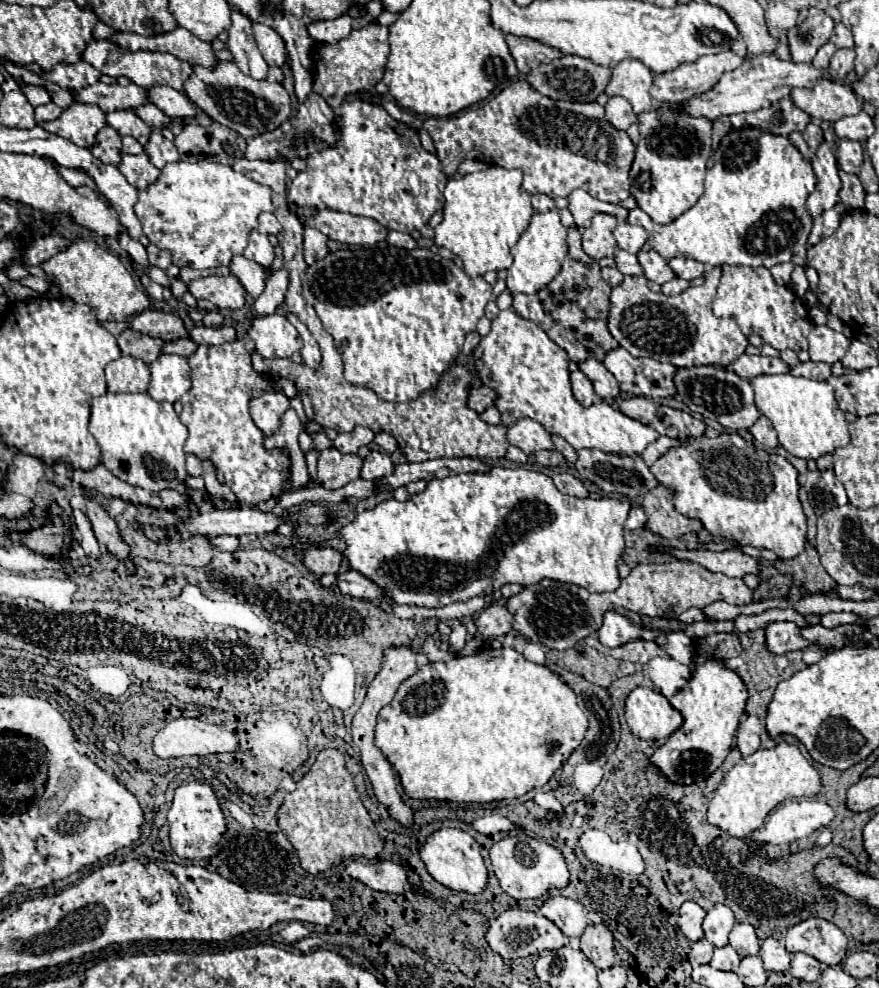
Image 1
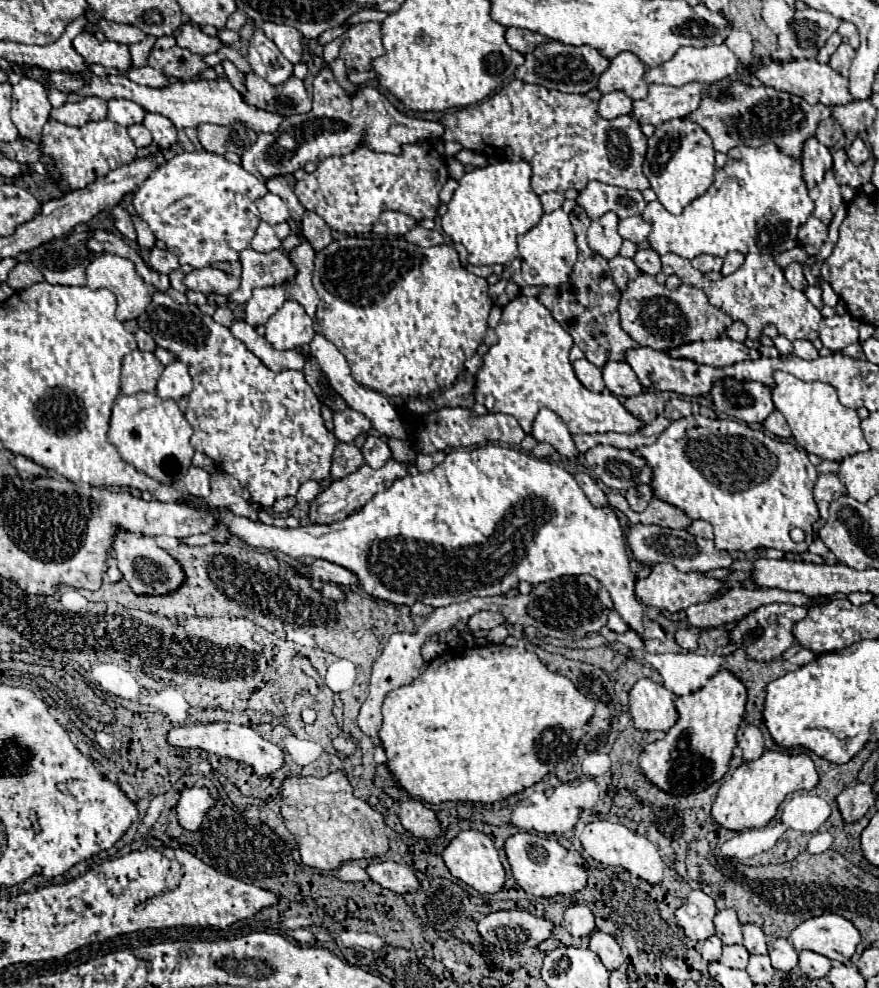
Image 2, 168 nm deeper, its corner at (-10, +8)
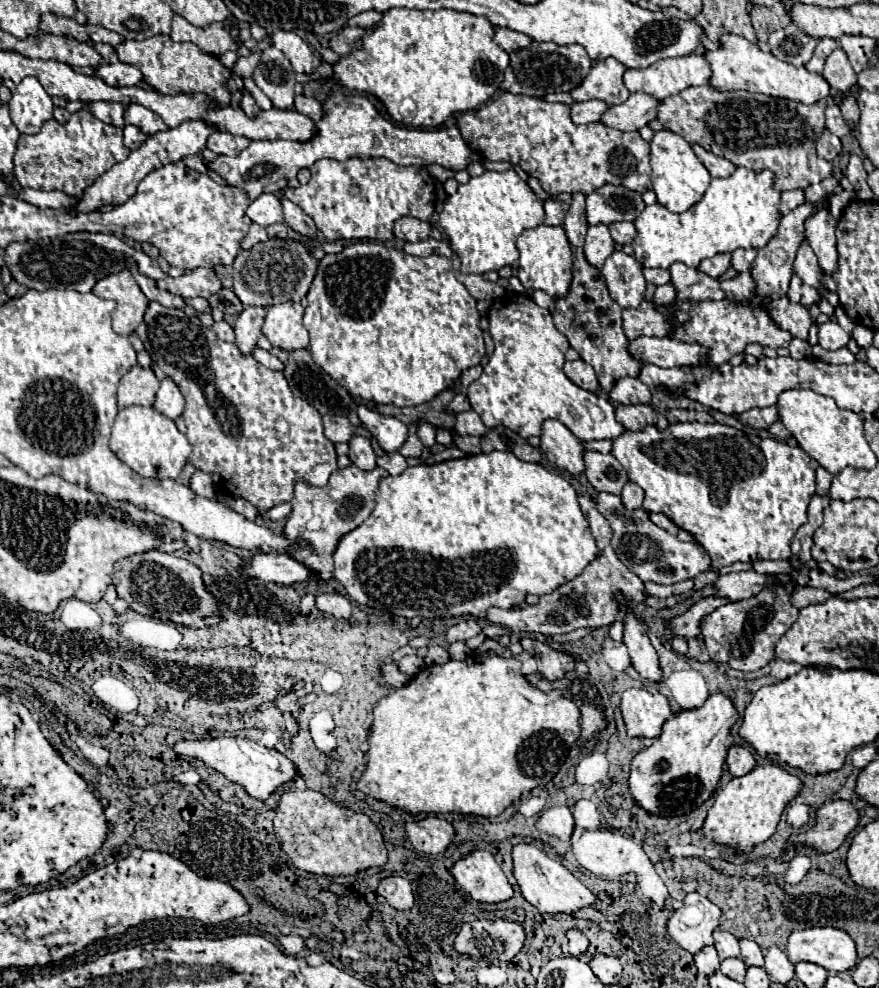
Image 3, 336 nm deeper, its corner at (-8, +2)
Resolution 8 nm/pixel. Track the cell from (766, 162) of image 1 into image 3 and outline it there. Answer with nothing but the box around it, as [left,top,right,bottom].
[632,168,780,268]

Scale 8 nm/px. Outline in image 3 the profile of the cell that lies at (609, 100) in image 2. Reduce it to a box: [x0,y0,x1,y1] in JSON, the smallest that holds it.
[572,100,608,124]

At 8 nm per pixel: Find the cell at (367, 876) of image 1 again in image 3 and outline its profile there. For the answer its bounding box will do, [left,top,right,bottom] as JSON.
[376,876,414,910]

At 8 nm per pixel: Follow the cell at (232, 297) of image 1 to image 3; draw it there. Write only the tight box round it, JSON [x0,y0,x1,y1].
[156,268,222,300]

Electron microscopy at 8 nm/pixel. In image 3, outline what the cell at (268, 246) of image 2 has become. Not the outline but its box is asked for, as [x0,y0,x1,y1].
[240,224,268,250]

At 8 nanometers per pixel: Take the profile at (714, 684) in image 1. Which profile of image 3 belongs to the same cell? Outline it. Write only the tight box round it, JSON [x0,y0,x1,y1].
[628,692,738,818]

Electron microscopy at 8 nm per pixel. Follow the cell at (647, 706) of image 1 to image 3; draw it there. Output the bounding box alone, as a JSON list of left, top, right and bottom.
[620,688,672,738]

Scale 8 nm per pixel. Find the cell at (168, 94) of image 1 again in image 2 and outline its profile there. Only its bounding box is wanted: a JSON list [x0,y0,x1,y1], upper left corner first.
[128,66,170,88]

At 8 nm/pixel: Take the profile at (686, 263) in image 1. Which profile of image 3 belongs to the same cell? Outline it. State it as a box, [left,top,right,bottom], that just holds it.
[698,252,732,278]

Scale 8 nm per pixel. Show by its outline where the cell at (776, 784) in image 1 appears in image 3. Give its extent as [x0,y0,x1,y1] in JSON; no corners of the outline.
[702,766,802,854]

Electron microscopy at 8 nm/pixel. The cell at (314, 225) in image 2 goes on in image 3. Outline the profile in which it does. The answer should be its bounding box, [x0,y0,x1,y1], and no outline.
[280,198,316,238]

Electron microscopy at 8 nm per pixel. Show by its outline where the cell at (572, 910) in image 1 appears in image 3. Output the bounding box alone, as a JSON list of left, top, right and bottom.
[562,930,588,956]

